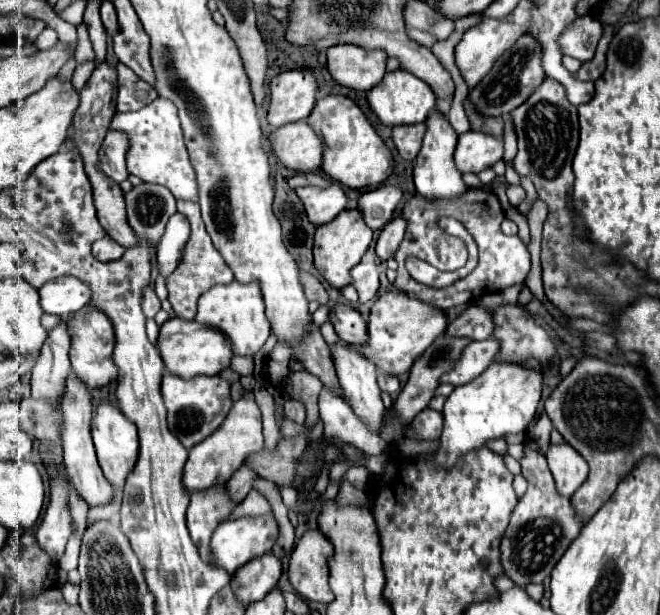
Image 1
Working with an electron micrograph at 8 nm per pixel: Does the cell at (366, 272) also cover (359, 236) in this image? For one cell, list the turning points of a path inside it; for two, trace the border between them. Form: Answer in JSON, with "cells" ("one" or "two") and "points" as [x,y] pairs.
{"cells":"two","points":[[352,284],[352,277],[350,274],[351,269],[355,267],[355,265],[360,263],[362,257],[370,247],[374,238],[374,231]]}

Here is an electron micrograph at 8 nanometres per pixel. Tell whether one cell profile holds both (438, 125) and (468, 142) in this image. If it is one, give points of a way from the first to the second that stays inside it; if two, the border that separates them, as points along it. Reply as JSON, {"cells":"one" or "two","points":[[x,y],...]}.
{"cells":"two","points":[[458,136],[458,143],[455,149],[454,160],[455,165],[457,165],[457,169],[460,169],[462,171],[462,174]]}

